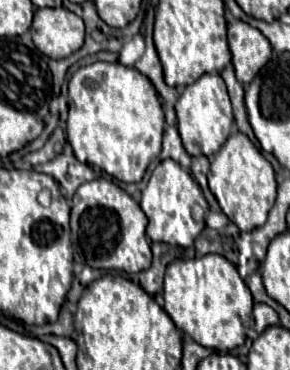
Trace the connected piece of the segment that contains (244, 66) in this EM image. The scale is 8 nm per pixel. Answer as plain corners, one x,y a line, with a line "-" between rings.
243,20
229,24
229,48
233,54
235,74
243,86
255,78
273,52
267,38

